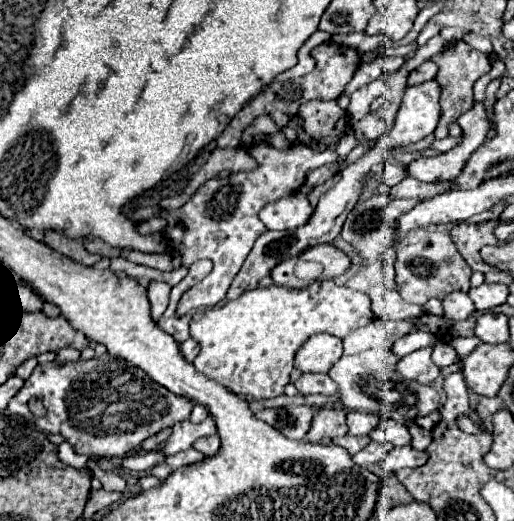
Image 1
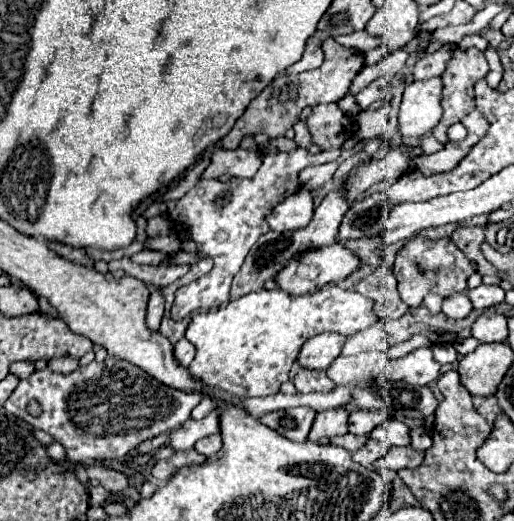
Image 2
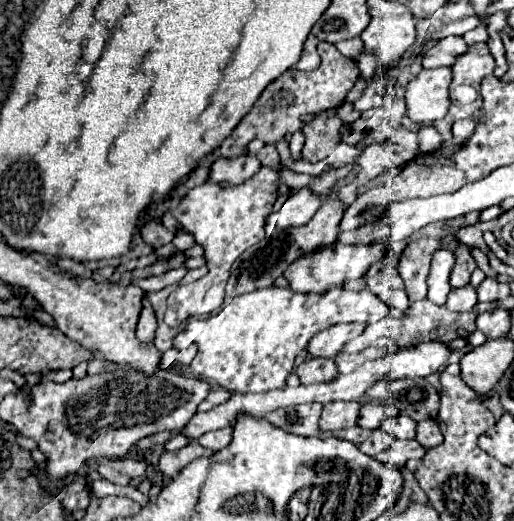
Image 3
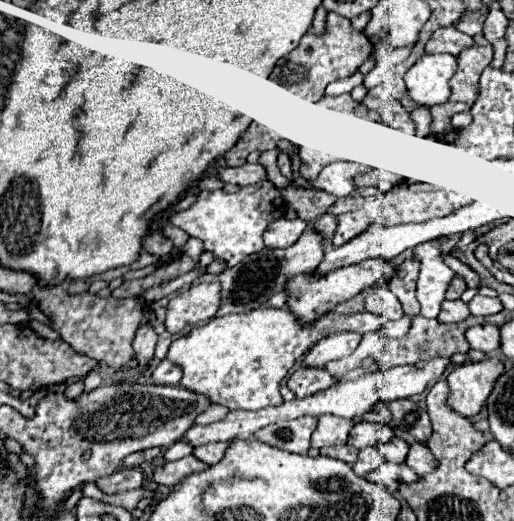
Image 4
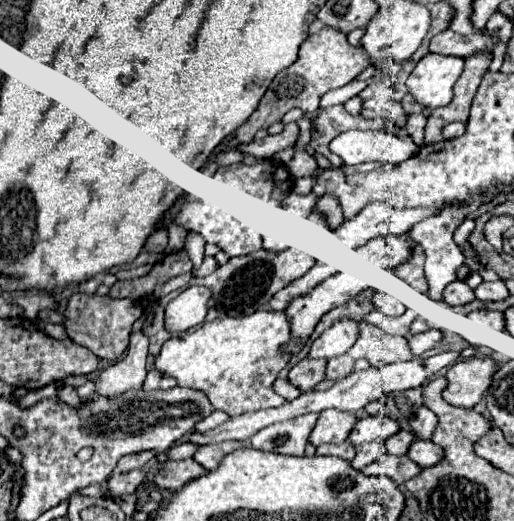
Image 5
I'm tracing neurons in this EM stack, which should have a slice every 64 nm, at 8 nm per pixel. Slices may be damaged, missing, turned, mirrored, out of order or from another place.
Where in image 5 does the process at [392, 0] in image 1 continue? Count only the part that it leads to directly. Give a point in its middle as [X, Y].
[394, 34]

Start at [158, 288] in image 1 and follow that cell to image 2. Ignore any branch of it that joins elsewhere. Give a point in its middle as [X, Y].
[156, 309]

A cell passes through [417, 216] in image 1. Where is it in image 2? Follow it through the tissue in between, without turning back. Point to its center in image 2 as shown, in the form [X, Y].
[405, 221]

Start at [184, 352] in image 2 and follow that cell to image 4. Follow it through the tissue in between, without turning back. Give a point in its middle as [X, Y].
[165, 373]

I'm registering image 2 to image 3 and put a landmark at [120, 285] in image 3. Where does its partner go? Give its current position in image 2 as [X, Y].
[125, 279]

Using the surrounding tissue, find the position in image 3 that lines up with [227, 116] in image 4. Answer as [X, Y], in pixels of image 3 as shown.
[227, 106]

